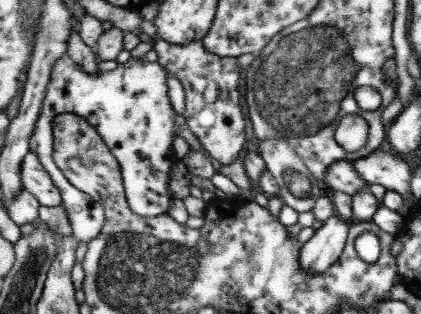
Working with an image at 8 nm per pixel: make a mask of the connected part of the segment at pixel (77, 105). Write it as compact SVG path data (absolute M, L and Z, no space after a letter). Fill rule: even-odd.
M67 53L53 65L51 82L47 87L43 110L32 132L30 146L31 152L38 155L49 171L54 184L61 189L63 207L68 211L73 235L78 241L88 245L89 241L100 235L106 221L105 207L70 183L54 162L52 144L55 119L65 113L85 117L98 130L120 163L127 201L134 214L142 217L163 215L174 201L168 189L170 170L183 161L174 155L172 149L172 140L178 136L174 129L176 111L168 97L166 72L167 69L159 61L132 57L114 70L99 73L86 73Z

